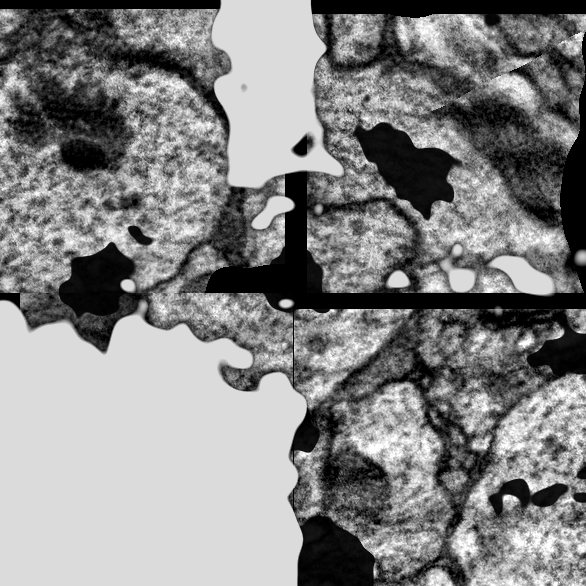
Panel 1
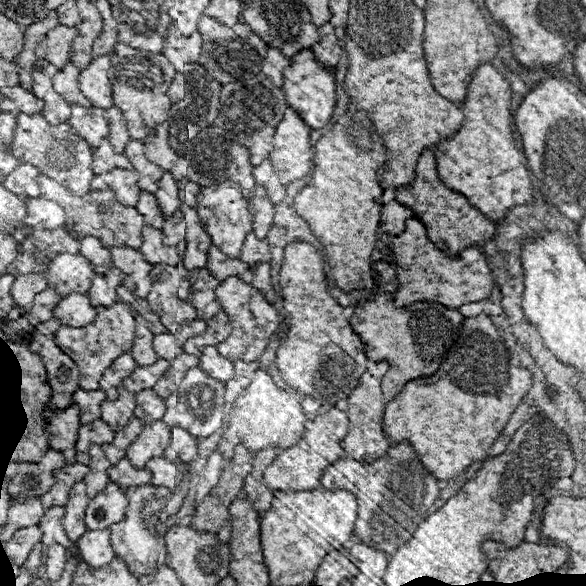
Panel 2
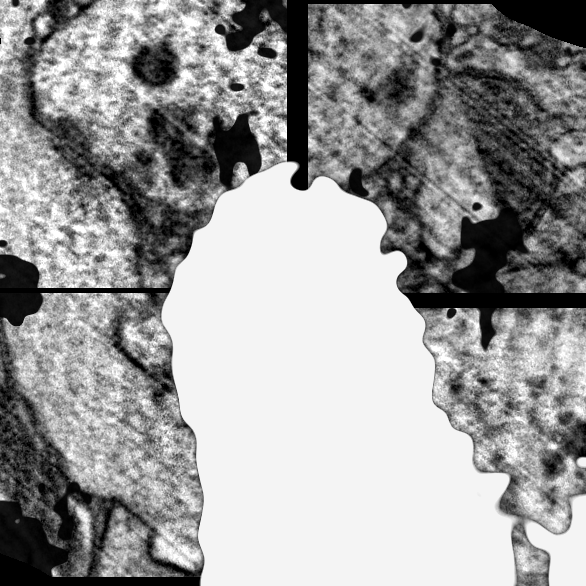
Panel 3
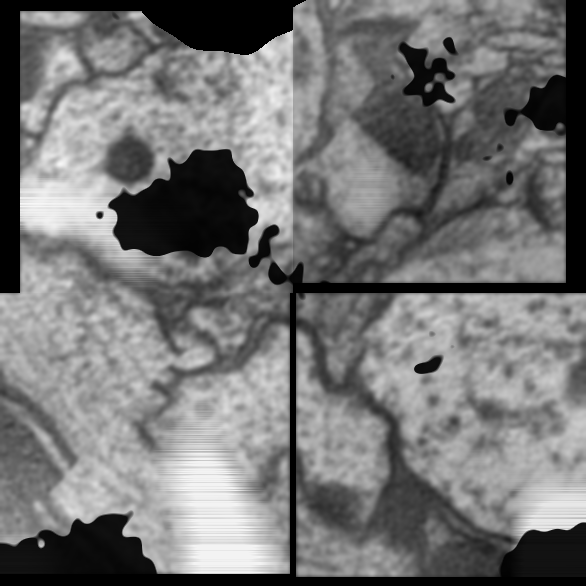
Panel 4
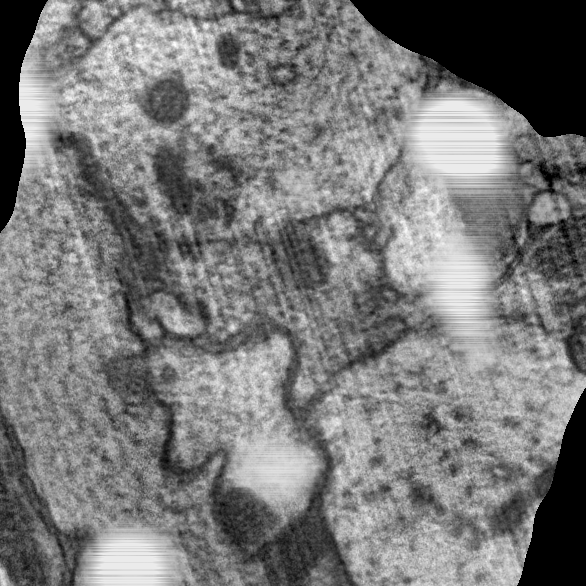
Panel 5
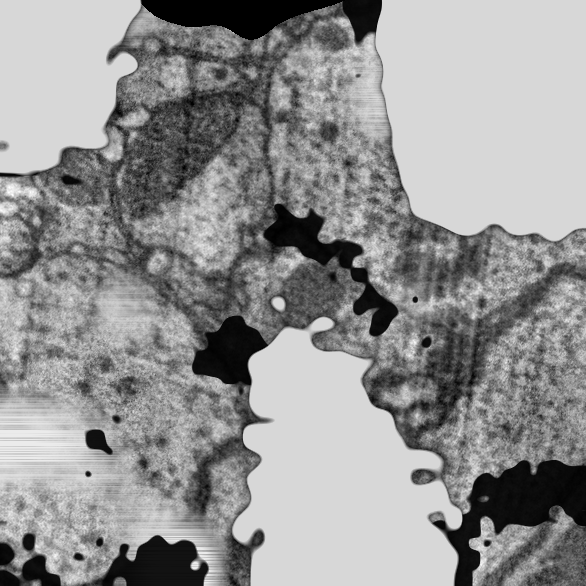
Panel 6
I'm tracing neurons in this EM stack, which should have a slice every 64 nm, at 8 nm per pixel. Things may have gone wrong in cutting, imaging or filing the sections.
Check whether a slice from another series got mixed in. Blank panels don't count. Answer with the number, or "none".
2

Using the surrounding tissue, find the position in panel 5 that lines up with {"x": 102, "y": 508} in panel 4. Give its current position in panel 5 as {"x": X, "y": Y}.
{"x": 35, "y": 417}

